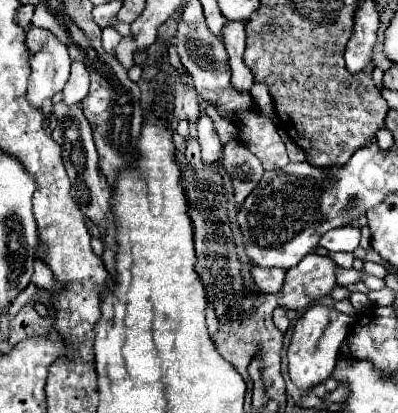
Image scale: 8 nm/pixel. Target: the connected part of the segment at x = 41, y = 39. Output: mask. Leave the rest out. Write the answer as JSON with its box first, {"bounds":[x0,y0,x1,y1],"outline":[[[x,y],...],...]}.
{"bounds":[26,27,50,55],"outline":[[[30,27],[26,31],[26,47],[28,47],[30,55],[34,55],[34,53],[38,53],[42,49],[42,45],[48,39],[48,35],[50,35],[50,31],[48,29],[40,29],[40,27]]]}

